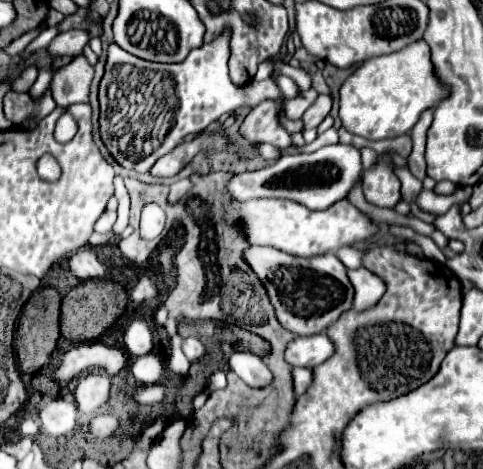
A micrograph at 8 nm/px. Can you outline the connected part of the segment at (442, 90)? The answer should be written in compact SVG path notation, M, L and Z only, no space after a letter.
M420 40L396 54L376 56L362 62L340 88L342 126L366 140L384 140L408 134L420 120L420 114L448 98L450 90L436 78L430 60L430 46Z

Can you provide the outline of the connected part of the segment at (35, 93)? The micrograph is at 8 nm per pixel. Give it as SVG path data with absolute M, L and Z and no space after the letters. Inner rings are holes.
M38 68L38 78L28 91L33 98L39 98L46 92L46 88L50 86L50 80L52 80L52 72L46 70L46 68Z

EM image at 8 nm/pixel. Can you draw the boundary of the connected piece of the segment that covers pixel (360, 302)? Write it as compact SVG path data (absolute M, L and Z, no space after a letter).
M366 268L348 270L348 278L354 286L354 308L356 310L364 310L364 308L376 304L378 298L382 298L384 282L380 282L376 278L376 274L372 274L370 270L366 270Z

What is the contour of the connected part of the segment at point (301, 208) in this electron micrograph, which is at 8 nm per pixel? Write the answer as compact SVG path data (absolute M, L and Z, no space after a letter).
M256 198L238 202L232 200L226 208L226 226L238 228L250 246L272 246L294 256L316 256L330 250L338 250L344 244L366 240L376 234L376 226L346 198L334 202L326 210L308 210L304 204L292 200Z

